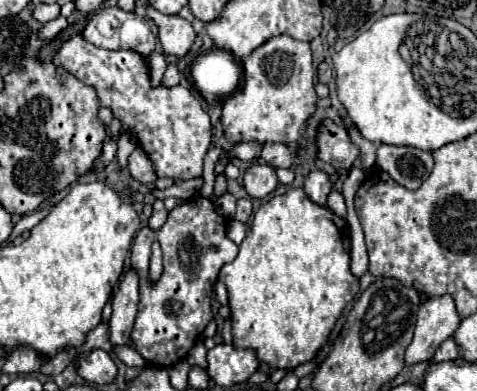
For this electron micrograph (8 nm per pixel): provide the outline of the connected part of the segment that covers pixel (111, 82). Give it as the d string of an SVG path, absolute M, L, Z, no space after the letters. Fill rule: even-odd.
M72 36L52 60L76 78L92 84L102 106L112 108L132 138L148 152L158 178L170 176L176 182L202 174L202 158L212 140L212 126L200 102L184 86L152 88L146 62L136 52L112 52L96 48L82 36Z

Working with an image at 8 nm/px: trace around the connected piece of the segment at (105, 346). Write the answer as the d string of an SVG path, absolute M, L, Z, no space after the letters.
M98 324L94 330L90 330L90 332L86 334L84 344L80 344L76 350L78 350L78 354L80 354L80 352L90 352L90 350L94 350L94 348L100 348L100 350L106 350L106 352L112 350L112 346L110 346L110 342L108 342L108 326L106 326L106 324Z

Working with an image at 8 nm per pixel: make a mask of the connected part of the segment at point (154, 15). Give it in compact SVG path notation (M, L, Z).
M148 6L148 16L158 26L158 38L162 42L164 52L172 56L186 56L196 38L192 24L180 16L160 14L152 6Z

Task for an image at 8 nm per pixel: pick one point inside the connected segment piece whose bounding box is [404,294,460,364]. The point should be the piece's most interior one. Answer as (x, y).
(437, 320)

